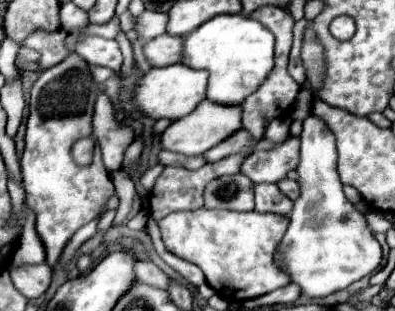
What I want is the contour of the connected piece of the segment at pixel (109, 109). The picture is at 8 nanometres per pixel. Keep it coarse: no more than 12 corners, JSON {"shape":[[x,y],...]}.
{"shape":[[105,93],[95,103],[91,139],[109,171],[121,169],[133,127],[115,119]]}

